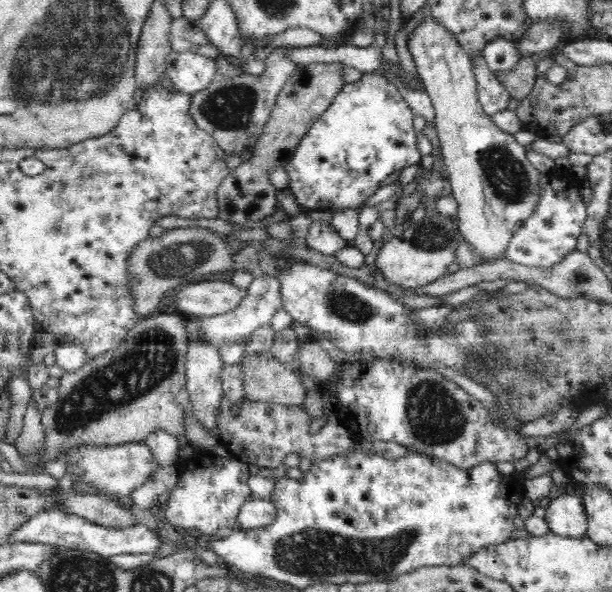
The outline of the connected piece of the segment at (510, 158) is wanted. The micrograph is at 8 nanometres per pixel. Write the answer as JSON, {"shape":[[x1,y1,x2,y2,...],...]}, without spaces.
{"shape":[[426,18,410,36,408,49,414,58,417,72,431,98,435,111,435,127,441,144,444,166,447,169,458,208,456,227,461,238,480,255,480,259,496,260,505,256,505,250,518,228,536,210,542,193,541,172,528,160,526,147,514,139,514,135,502,132,494,124,479,103,477,80,472,71,470,56,441,24]]}

